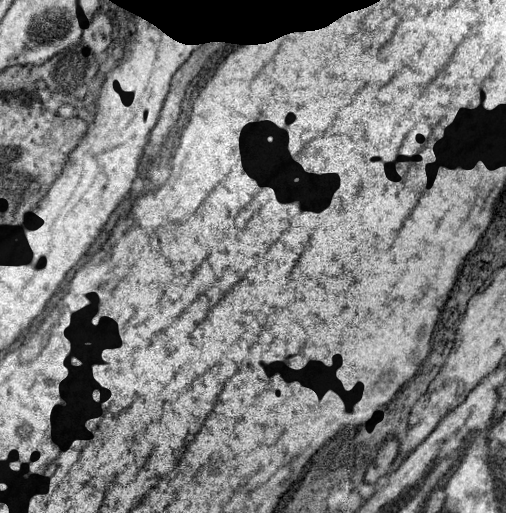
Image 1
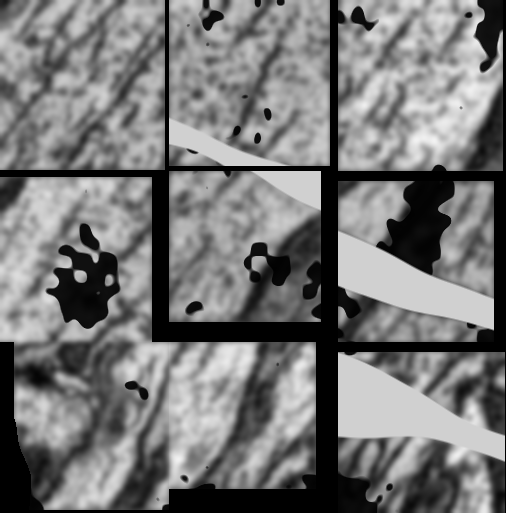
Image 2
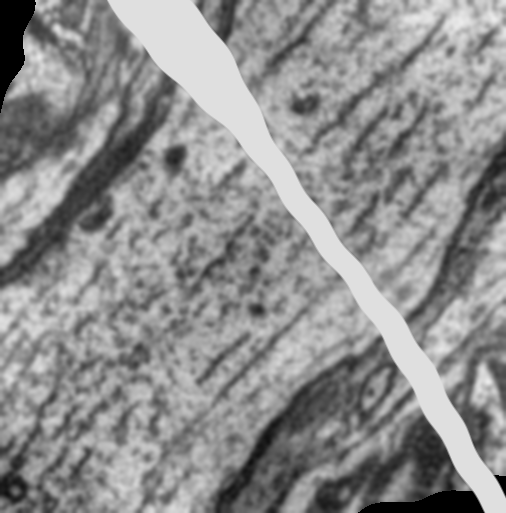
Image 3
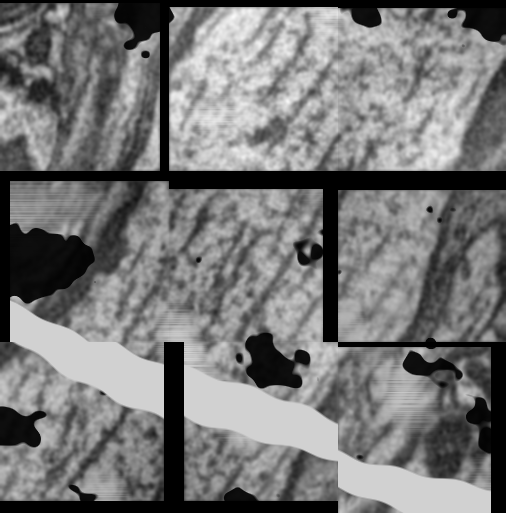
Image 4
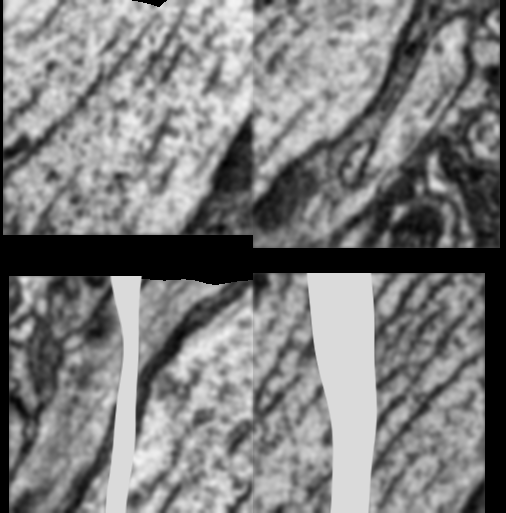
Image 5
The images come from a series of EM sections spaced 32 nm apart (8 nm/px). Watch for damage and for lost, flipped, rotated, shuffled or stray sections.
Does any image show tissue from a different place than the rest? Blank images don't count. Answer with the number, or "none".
none

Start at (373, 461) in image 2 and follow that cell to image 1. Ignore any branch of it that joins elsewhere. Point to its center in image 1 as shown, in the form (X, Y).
(384, 460)

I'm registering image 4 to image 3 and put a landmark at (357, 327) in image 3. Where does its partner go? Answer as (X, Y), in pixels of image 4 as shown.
(370, 337)

